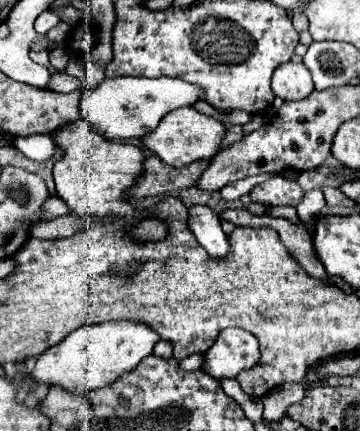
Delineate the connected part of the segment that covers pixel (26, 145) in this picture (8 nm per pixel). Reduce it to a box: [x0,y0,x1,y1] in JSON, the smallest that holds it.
[16,134,56,161]

